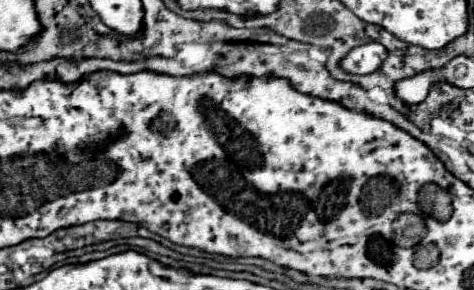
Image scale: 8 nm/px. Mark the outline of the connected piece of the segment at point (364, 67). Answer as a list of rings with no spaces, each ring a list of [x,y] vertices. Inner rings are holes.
[[[367,43],[361,47],[355,47],[349,51],[349,55],[341,61],[341,67],[347,73],[357,73],[357,75],[365,75],[365,73],[373,73],[381,67],[381,63],[387,57],[387,49],[379,43]]]

